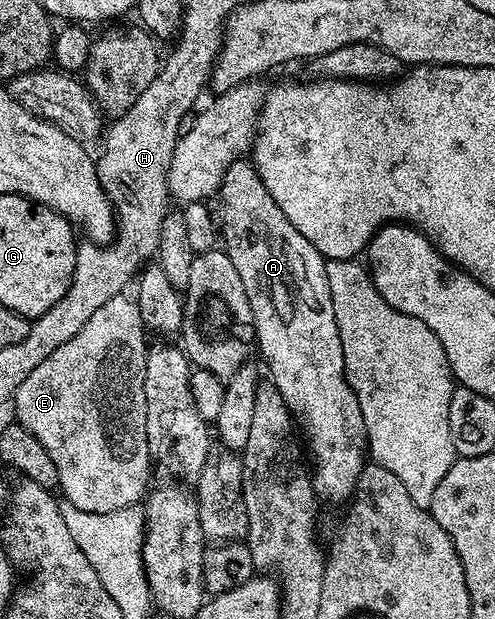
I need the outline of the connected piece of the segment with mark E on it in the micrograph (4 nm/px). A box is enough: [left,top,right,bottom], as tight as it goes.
[16,295,151,514]

